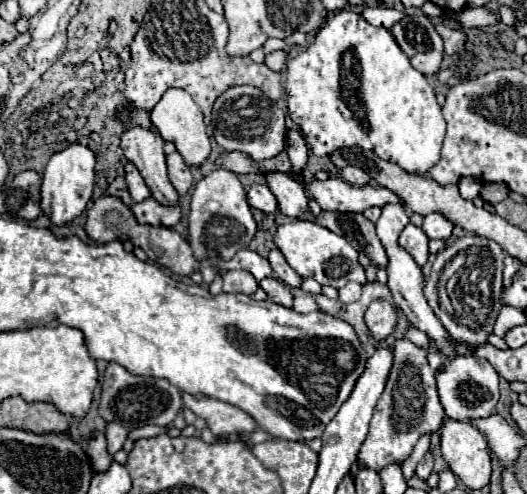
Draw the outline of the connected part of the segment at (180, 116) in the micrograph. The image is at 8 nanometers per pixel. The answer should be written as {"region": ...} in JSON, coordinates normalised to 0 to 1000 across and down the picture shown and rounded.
{"region":[[[323,178],[307,194],[307,202],[292,215],[292,223],[285,227],[285,239],[288,239],[288,255],[311,275],[311,283],[323,283],[334,291],[334,304],[342,308],[342,316],[357,336],[380,336],[398,316],[402,296],[398,296],[398,275],[391,267],[387,235],[357,186],[342,178]]]}

